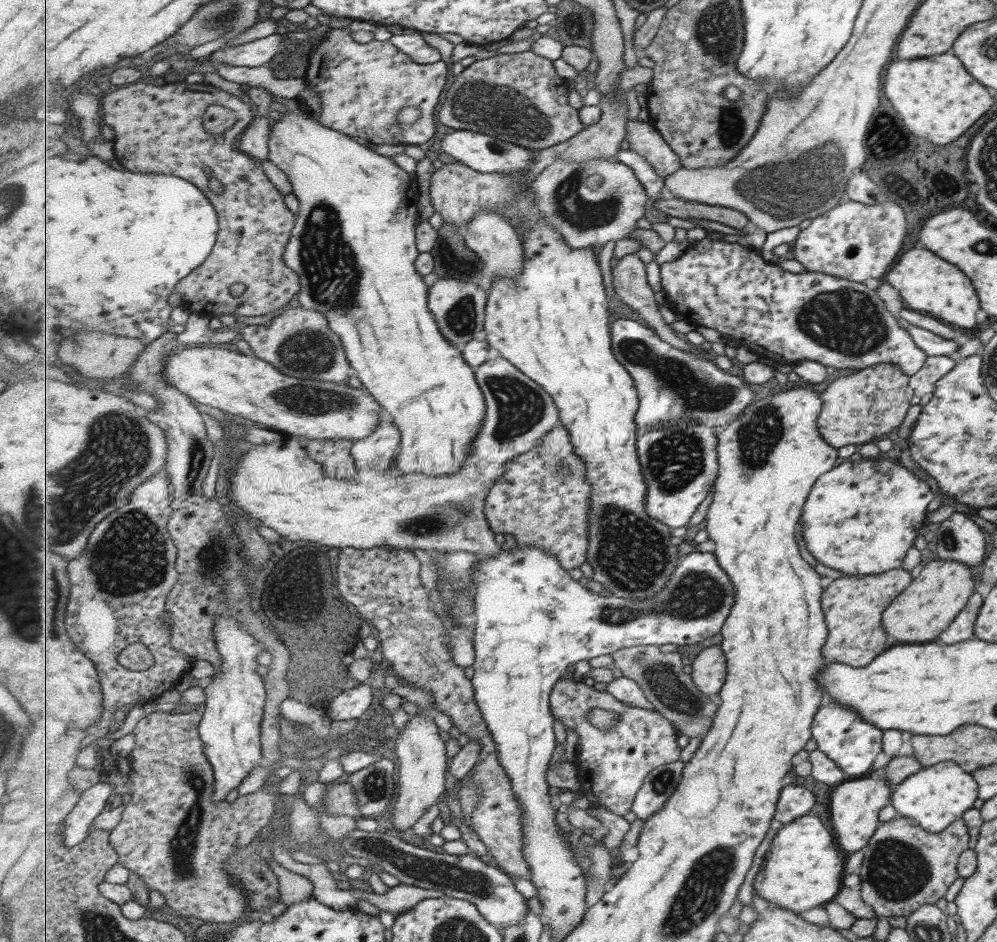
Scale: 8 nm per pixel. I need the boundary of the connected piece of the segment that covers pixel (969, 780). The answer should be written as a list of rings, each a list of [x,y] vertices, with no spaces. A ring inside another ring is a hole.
[[[943,761],[928,767],[922,767],[915,774],[910,774],[899,784],[893,786],[889,804],[893,806],[901,817],[910,818],[927,832],[938,833],[946,826],[949,826],[956,818],[960,818],[965,810],[971,808],[977,797],[978,786],[973,778],[973,774],[964,771],[962,767],[953,761]]]

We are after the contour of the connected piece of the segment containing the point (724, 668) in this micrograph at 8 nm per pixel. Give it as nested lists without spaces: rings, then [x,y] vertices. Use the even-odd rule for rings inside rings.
[[[719,646],[703,649],[691,664],[691,675],[699,690],[711,698],[718,699],[728,675],[727,657]]]

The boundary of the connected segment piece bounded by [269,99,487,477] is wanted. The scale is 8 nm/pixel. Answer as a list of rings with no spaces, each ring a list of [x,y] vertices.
[[[289,99],[283,106],[287,115],[284,117],[277,114],[273,115],[277,120],[276,124],[270,127],[272,133],[269,141],[269,160],[285,172],[292,184],[293,193],[299,197],[301,203],[299,217],[296,218],[291,240],[287,243],[284,251],[287,266],[290,266],[302,281],[302,289],[297,297],[298,303],[303,308],[327,314],[327,320],[331,322],[331,330],[335,330],[341,336],[343,346],[347,346],[346,355],[350,359],[350,365],[356,370],[356,376],[363,386],[384,406],[385,412],[395,420],[399,430],[403,431],[402,448],[396,458],[398,472],[401,475],[423,474],[431,475],[431,477],[455,475],[456,472],[460,472],[467,459],[473,455],[473,443],[475,443],[475,438],[485,423],[487,403],[481,385],[477,384],[477,380],[475,380],[474,368],[462,355],[461,348],[455,346],[442,333],[438,319],[435,318],[433,310],[430,310],[430,288],[427,287],[423,275],[419,274],[417,269],[417,260],[421,253],[418,249],[417,230],[421,221],[418,214],[419,210],[417,210],[419,195],[413,174],[405,172],[390,157],[379,155],[375,151],[371,151],[369,147],[359,144],[349,137],[349,134],[333,130],[319,120],[315,121],[309,117],[307,112],[302,111],[303,106],[296,105],[293,99]]]

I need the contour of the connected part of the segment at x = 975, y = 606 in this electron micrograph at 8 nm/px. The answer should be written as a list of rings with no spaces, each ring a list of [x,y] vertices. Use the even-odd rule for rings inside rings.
[[[973,593],[965,603],[965,606],[955,615],[955,618],[947,625],[947,628],[937,636],[940,644],[955,644],[974,636],[973,624],[975,622],[980,604],[981,596]]]

